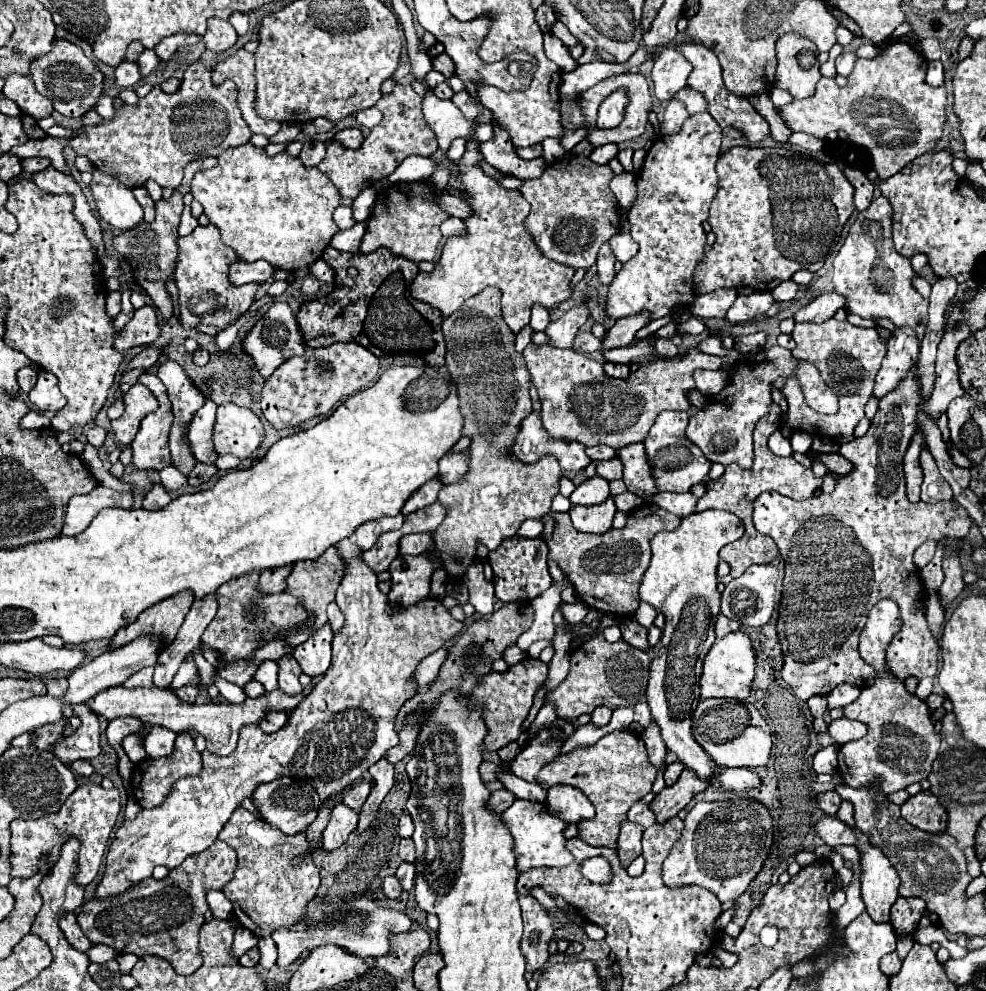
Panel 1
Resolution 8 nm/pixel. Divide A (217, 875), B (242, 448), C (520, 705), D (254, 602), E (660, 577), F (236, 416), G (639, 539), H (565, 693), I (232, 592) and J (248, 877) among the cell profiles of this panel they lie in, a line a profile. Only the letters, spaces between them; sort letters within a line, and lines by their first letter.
A
B F
C
D I
E
G
H
J

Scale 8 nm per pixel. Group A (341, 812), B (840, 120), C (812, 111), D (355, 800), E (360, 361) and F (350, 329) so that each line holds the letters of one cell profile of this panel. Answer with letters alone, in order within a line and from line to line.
A
B C
D
E
F

